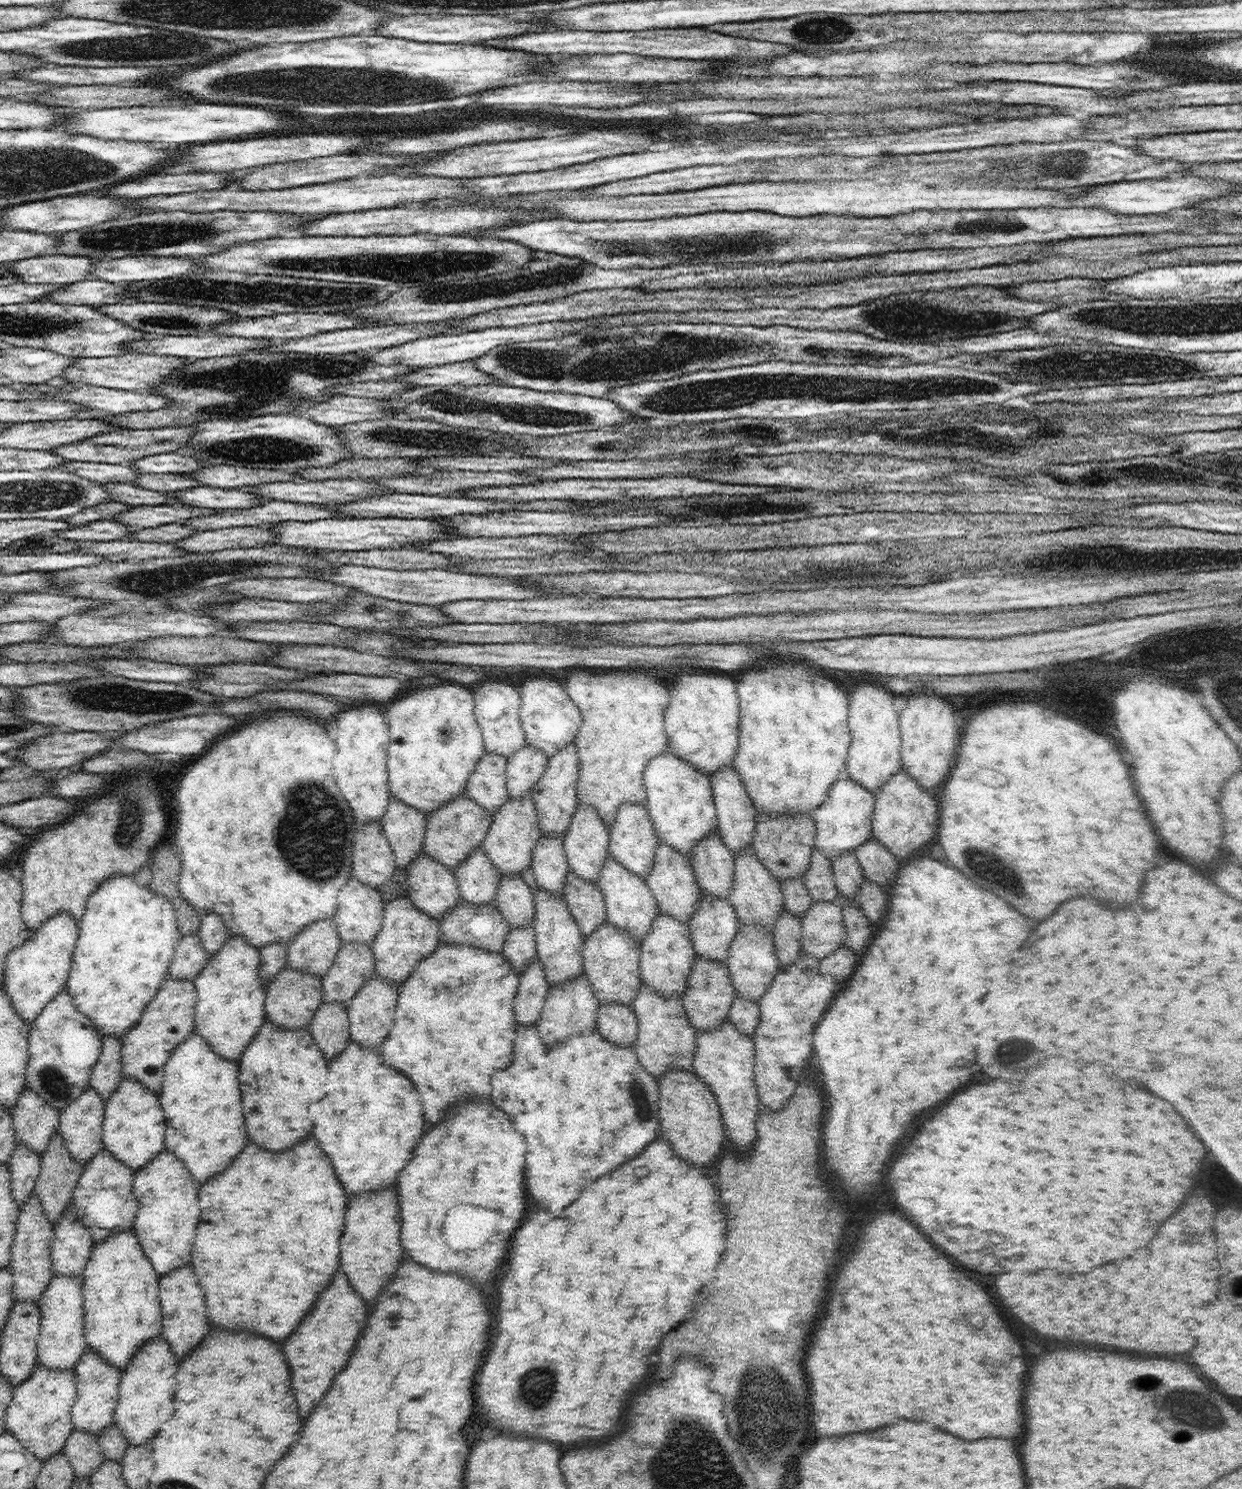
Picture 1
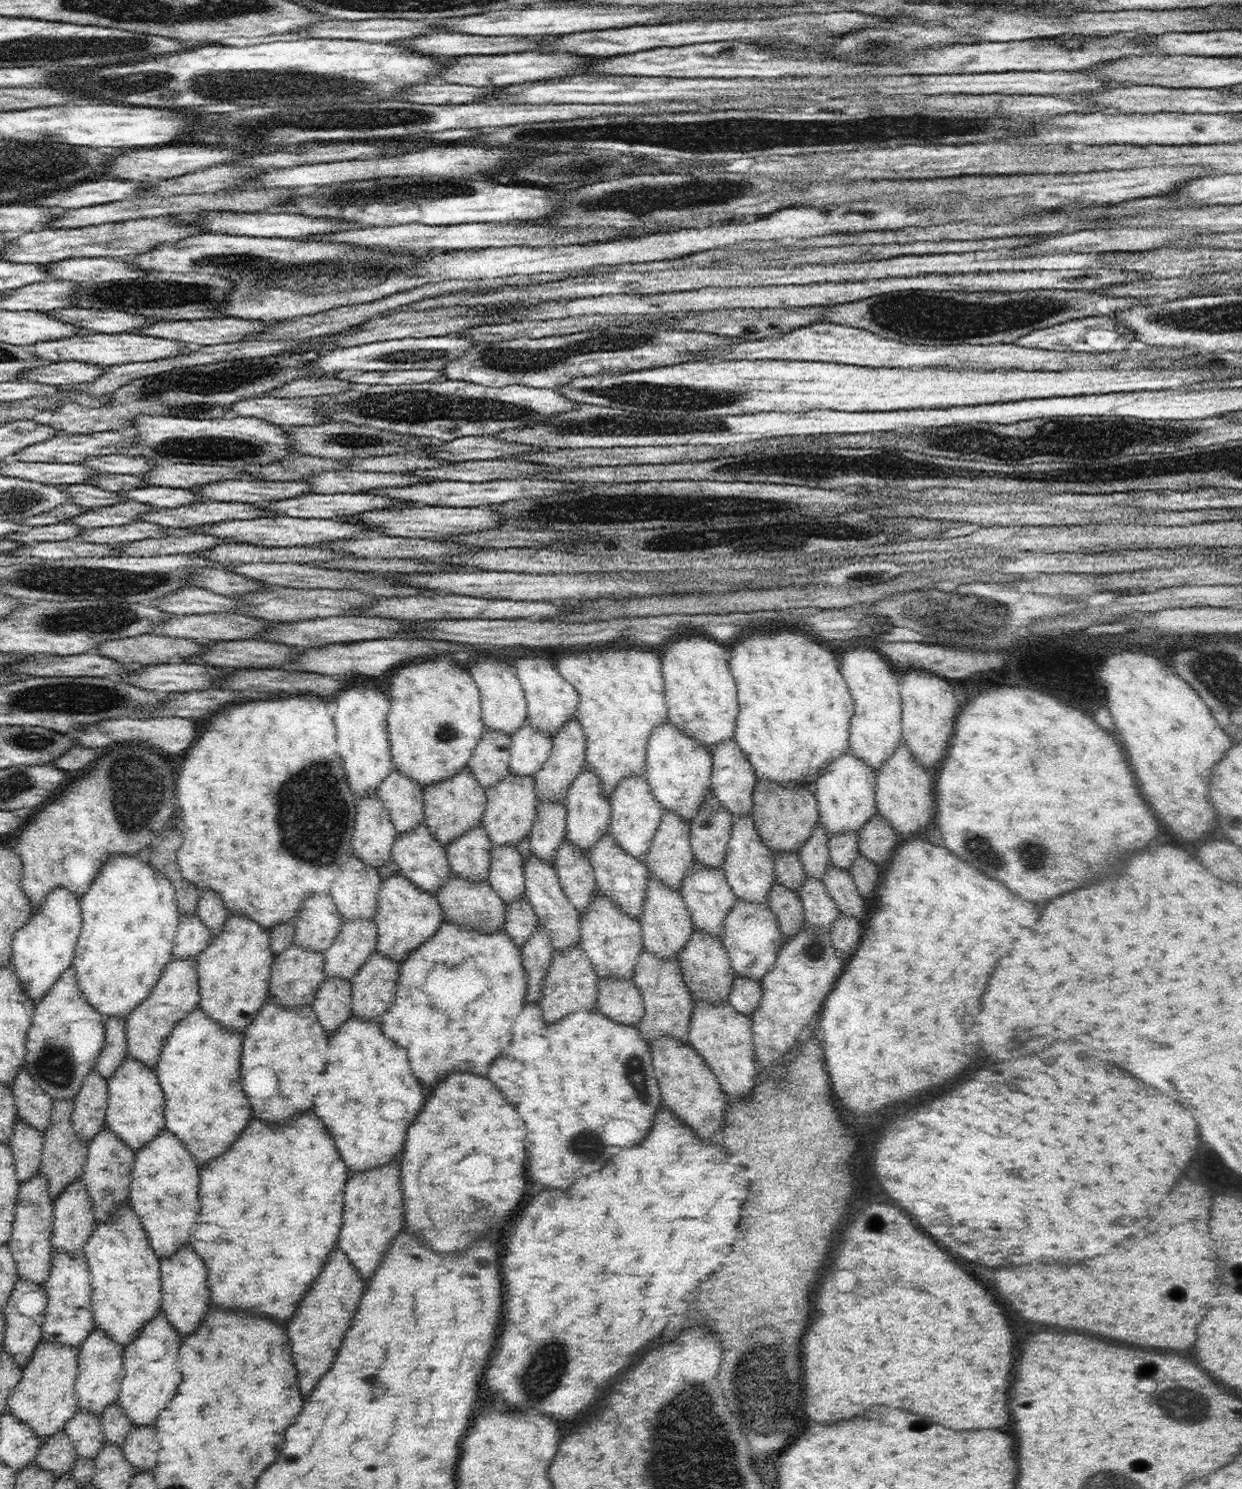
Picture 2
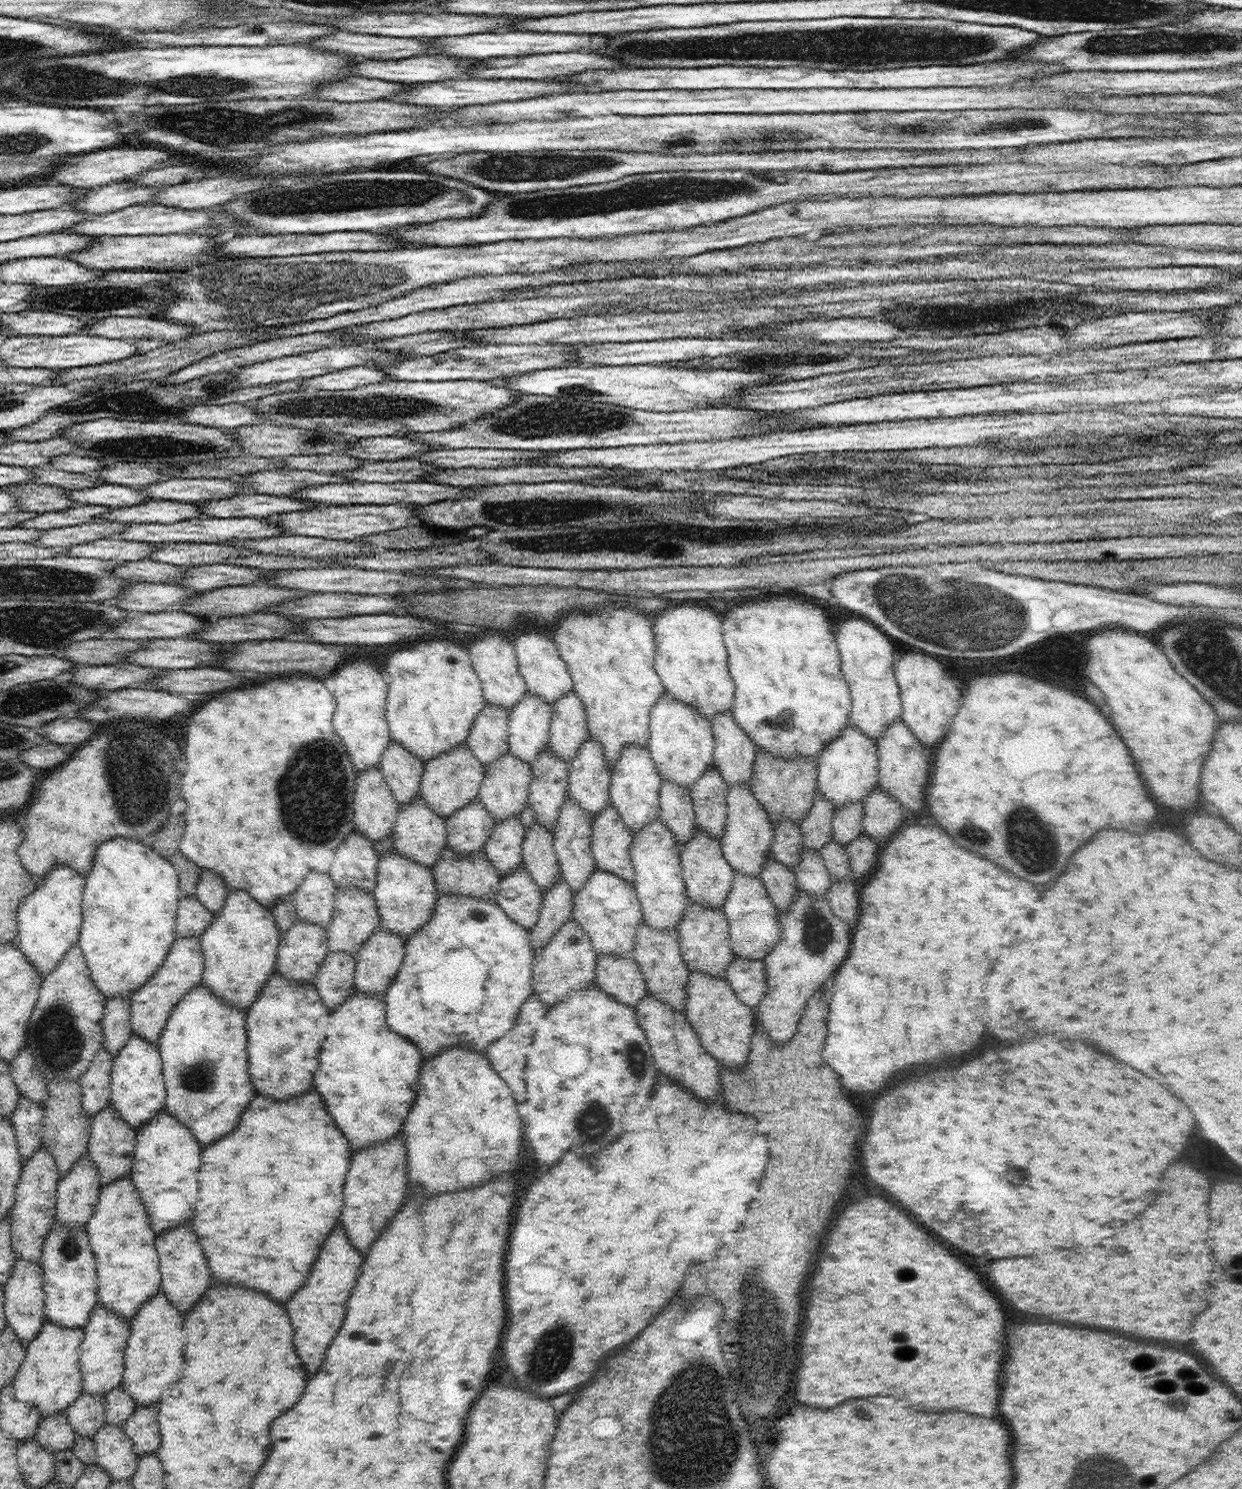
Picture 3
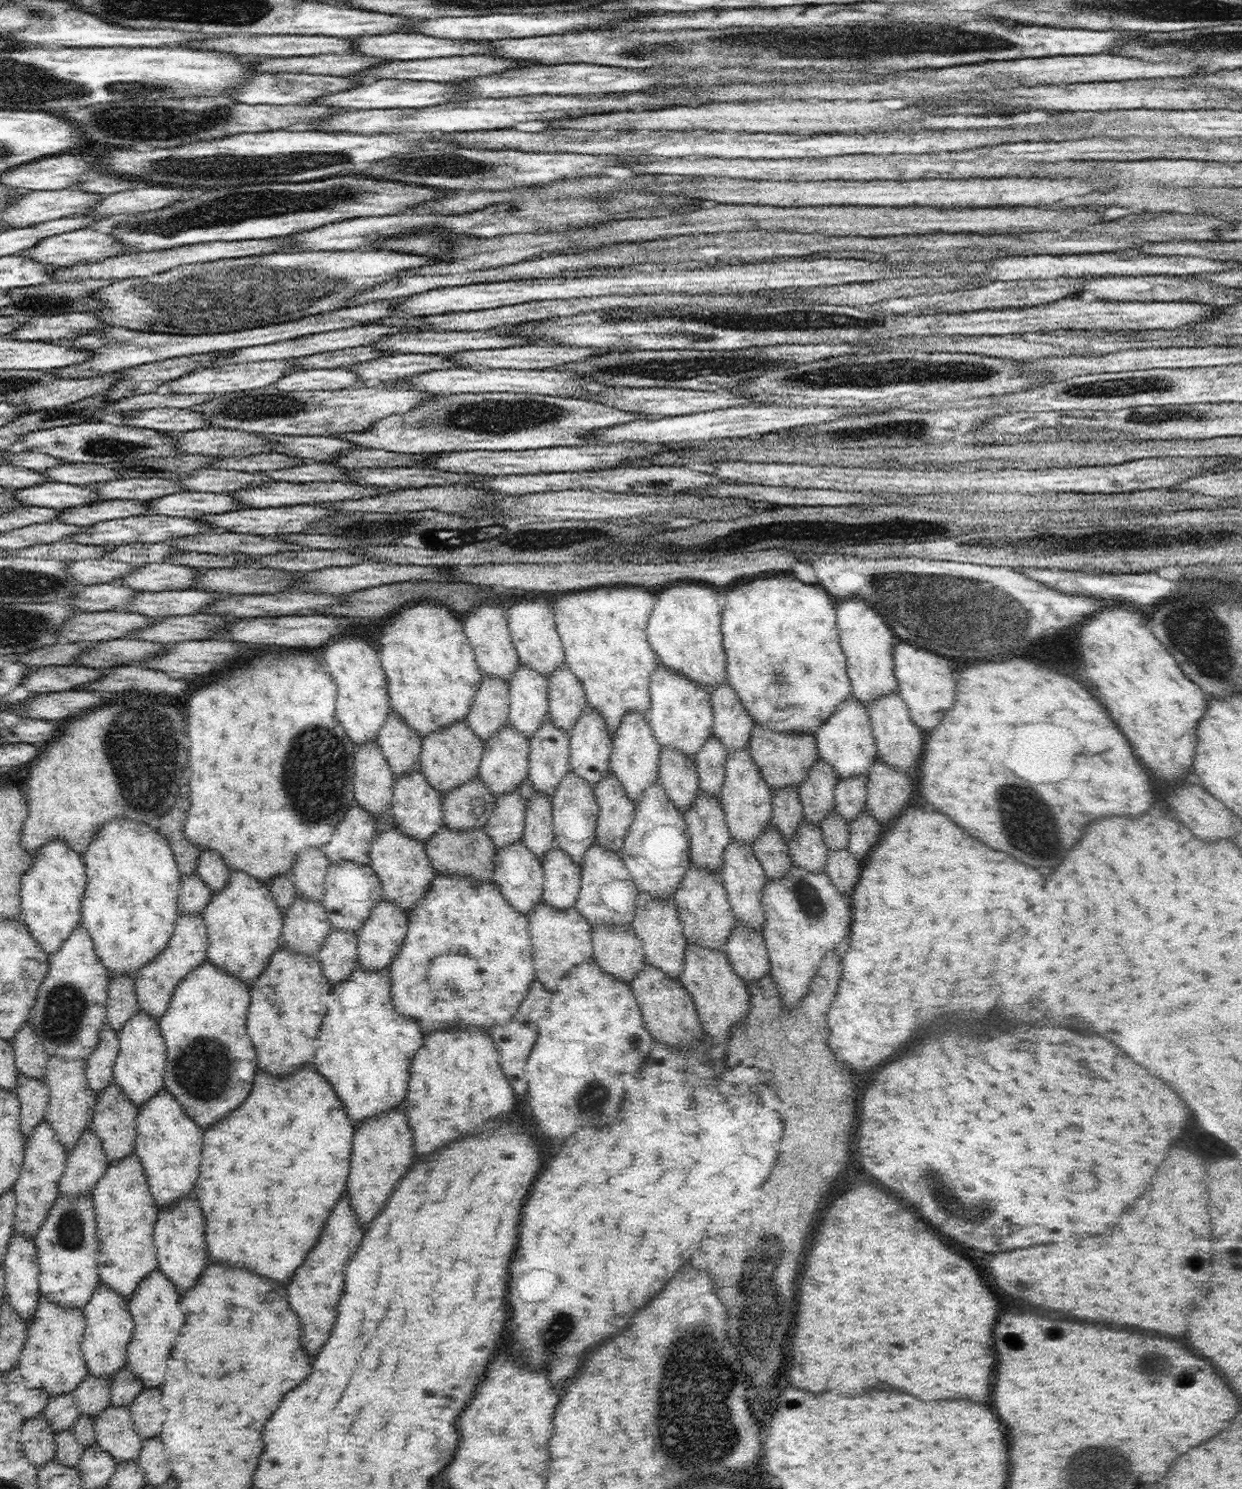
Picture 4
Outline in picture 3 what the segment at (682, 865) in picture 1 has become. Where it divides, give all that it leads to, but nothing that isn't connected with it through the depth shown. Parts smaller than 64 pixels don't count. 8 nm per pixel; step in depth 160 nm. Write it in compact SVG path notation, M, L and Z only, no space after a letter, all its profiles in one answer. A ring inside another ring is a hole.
M663 781L659 793L659 816L676 835L680 848L697 828L691 790L684 789L674 781Z

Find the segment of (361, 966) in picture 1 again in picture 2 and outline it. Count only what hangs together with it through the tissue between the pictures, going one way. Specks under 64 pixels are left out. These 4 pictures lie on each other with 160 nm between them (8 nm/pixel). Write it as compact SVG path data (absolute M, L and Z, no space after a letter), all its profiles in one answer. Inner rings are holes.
M348 919L334 938L331 947L323 952L325 976L351 978L377 950L377 924L374 919Z

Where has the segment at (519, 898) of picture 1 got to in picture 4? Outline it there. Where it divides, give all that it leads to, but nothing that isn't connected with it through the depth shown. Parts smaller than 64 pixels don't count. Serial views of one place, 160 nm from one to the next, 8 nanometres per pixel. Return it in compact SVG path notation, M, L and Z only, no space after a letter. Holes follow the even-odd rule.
M518 788L498 797L496 806L485 824L486 832L498 850L523 838L527 803L520 793Z

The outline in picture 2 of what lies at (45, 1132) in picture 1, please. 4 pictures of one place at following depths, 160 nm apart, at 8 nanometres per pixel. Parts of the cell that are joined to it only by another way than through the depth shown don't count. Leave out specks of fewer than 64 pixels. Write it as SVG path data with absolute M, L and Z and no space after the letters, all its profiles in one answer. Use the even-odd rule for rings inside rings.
M22 1067L10 1086L13 1089L18 1118L45 1133L50 1125L53 1101L51 1096Z

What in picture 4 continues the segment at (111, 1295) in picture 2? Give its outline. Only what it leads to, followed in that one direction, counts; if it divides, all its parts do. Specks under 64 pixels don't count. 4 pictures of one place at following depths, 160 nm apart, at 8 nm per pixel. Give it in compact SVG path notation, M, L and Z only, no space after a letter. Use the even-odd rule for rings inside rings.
M132 1153L121 1158L121 1161L109 1163L106 1172L92 1190L101 1246L97 1257L101 1282L128 1300L138 1283L148 1277L152 1270L156 1270L157 1266L153 1232L159 1208L146 1180L141 1160L136 1153Z

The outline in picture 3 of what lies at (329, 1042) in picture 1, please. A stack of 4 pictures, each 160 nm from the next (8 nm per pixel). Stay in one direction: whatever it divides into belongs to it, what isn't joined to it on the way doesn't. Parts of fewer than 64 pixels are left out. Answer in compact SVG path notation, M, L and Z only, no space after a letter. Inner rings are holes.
M328 953L314 977L322 1003L330 1010L354 993L355 958L348 953Z

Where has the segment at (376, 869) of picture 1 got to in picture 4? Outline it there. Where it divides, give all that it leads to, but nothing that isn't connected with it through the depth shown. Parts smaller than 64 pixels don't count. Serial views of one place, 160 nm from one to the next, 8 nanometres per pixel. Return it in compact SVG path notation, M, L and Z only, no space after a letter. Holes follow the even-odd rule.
M376 741L365 742L357 747L358 750L354 754L354 799L356 804L369 810L377 818L383 810L391 808L395 774Z

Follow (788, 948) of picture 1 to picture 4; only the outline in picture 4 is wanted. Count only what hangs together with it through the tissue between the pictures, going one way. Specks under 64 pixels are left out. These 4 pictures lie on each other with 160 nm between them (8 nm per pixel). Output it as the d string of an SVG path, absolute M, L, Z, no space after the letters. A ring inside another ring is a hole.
M770 822L766 825L752 847L768 880L773 881L789 873L788 869L793 865L789 845L774 823Z

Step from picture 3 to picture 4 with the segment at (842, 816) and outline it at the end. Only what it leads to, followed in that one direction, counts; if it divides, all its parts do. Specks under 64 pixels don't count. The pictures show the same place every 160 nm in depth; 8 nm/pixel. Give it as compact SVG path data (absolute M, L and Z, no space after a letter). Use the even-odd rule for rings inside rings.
M866 775L843 778L835 788L835 809L850 824L867 806Z

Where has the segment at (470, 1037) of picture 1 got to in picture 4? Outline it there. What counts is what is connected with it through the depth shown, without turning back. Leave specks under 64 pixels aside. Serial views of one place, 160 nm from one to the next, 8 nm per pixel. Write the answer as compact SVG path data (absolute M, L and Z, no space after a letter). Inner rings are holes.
M438 873L418 906L413 906L408 912L408 917L402 948L389 966L392 1002L400 1014L418 1020L424 1032L450 1028L454 1024L492 1028L508 1022L516 1014L520 1002L530 990L530 984L536 979L529 918L504 898L496 883Z

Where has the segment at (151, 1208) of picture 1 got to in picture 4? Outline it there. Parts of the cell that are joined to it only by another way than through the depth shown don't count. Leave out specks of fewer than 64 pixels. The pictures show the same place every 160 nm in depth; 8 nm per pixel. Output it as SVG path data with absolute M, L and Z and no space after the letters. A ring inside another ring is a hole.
M162 1087L139 1108L137 1122L134 1153L146 1170L150 1192L160 1210L190 1194L190 1190L194 1188L204 1134L198 1124L188 1118L183 1106L180 1106L178 1099L166 1087Z

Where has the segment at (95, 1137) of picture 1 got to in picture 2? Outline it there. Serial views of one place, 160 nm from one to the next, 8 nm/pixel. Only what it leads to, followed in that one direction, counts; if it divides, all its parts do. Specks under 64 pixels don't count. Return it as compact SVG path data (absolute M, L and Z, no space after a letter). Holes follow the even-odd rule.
M95 1068L92 1069L84 1078L73 1101L75 1109L71 1116L72 1128L81 1139L90 1142L105 1127L107 1080Z

